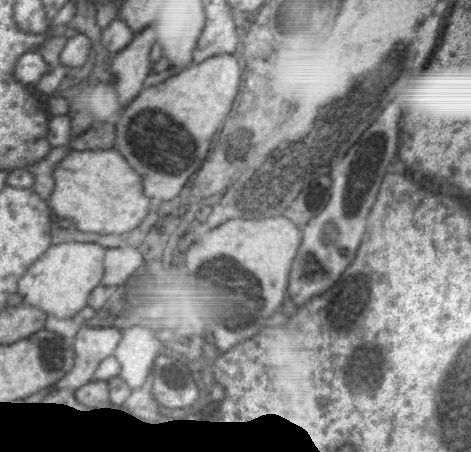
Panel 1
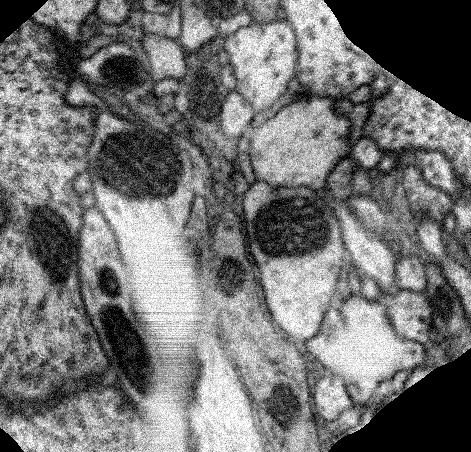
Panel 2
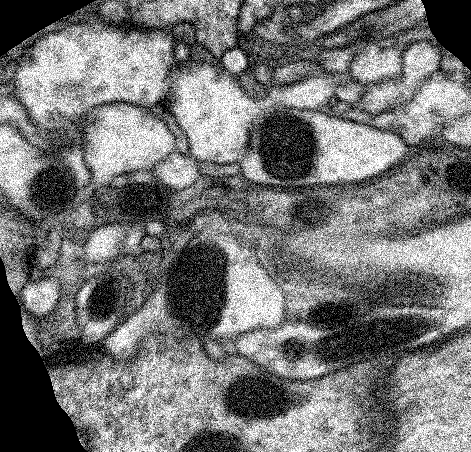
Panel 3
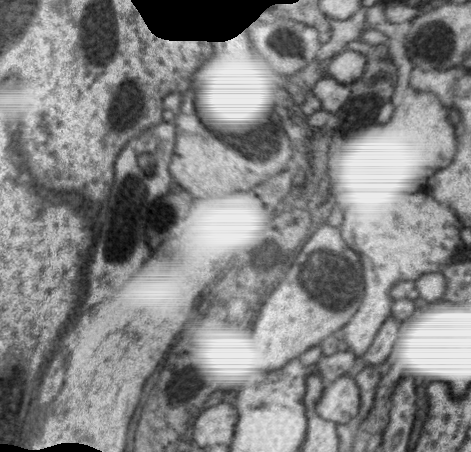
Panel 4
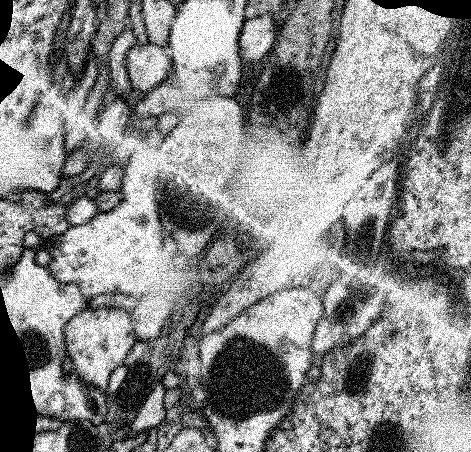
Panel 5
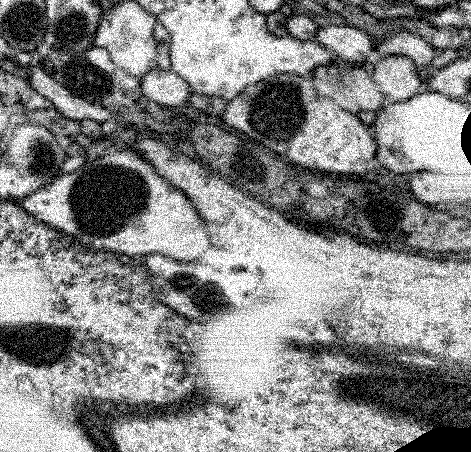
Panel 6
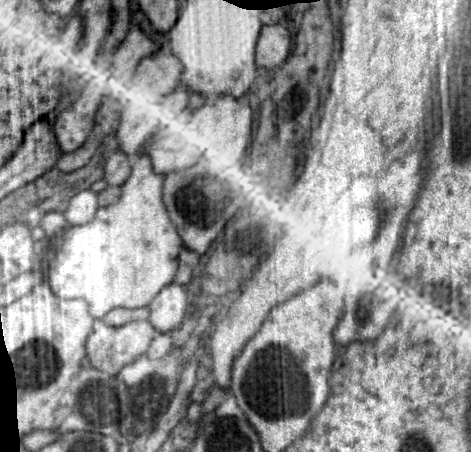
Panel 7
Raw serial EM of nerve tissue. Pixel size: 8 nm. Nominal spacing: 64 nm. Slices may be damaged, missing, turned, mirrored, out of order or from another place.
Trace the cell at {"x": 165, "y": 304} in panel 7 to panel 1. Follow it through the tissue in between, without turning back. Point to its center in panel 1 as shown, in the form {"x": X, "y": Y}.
{"x": 119, "y": 264}

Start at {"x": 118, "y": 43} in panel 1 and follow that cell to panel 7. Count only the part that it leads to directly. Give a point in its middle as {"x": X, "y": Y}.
{"x": 137, "y": 46}

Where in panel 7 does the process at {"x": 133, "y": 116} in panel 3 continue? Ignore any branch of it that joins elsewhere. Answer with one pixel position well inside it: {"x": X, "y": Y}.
{"x": 110, "y": 349}

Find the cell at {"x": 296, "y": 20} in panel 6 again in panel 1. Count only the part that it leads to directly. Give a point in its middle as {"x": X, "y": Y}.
{"x": 85, "y": 119}

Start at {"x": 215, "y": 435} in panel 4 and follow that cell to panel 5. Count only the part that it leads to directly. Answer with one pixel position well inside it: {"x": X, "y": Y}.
{"x": 258, "y": 38}

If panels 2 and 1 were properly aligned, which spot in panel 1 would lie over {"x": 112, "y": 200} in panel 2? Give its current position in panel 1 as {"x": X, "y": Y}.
{"x": 273, "y": 289}

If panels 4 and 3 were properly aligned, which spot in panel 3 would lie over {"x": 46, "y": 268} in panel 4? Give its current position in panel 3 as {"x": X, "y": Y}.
{"x": 447, "y": 375}

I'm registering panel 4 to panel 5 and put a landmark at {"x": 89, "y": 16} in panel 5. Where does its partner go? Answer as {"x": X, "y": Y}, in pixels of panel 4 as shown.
{"x": 392, "y": 441}

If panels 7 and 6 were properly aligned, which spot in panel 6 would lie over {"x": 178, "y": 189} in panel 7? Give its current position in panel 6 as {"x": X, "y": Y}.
{"x": 289, "y": 91}

